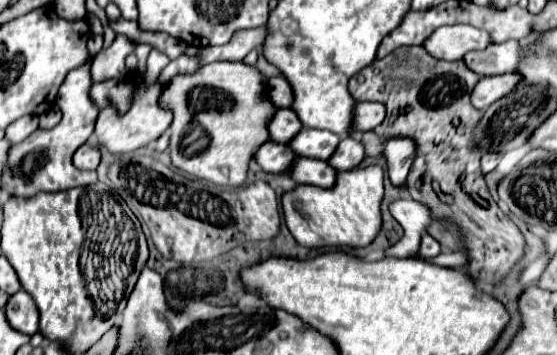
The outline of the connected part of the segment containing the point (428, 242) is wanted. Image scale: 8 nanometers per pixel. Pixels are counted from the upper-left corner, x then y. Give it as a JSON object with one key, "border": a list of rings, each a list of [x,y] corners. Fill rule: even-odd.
{"border":[[[423,234],[421,238],[421,246],[419,246],[419,252],[417,252],[417,260],[429,260],[429,258],[435,258],[439,254],[439,242],[435,238],[431,238],[429,234]]]}

